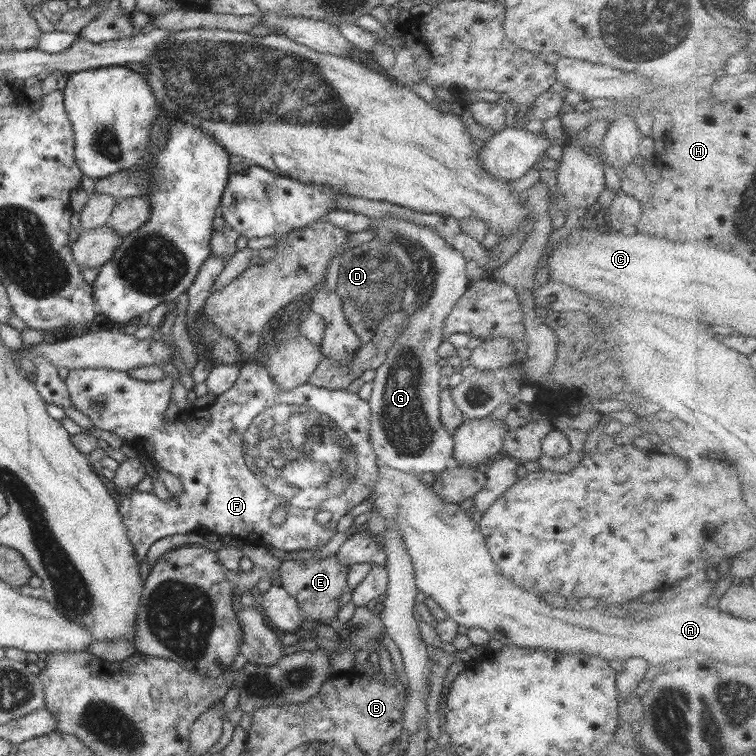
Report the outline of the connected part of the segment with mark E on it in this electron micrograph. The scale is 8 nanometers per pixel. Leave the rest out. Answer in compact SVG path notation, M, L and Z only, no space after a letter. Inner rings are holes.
M337 556L327 558L309 558L307 560L283 560L278 566L277 576L280 585L295 599L297 607L301 610L303 620L315 619L321 625L333 625L339 610L339 596L347 591L346 575L349 566L339 564Z

